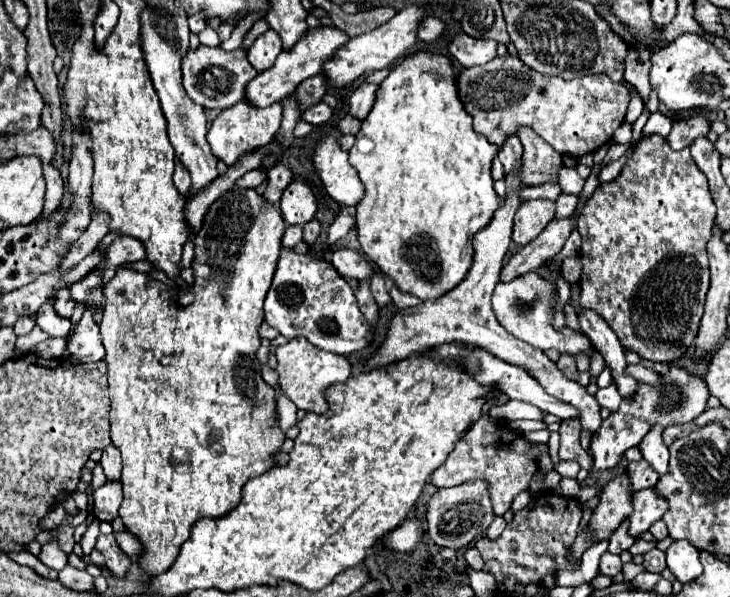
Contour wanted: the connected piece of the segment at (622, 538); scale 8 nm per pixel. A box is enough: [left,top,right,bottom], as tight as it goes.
[609,520,635,554]

